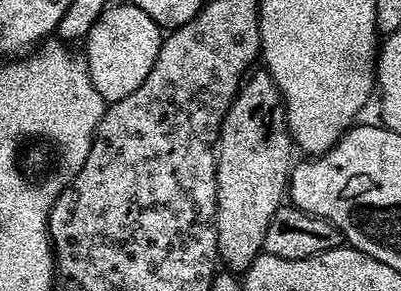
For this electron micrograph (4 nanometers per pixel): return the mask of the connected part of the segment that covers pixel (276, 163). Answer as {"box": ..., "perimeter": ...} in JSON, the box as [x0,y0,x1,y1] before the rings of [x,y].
{"box":[217,68,295,272],"perimeter":[[[257,68],[241,83],[235,100],[221,125],[217,152],[217,257],[229,272],[244,272],[265,248],[271,216],[287,198],[291,167],[294,165],[295,143],[285,123],[285,103],[275,80],[264,68]]]}

